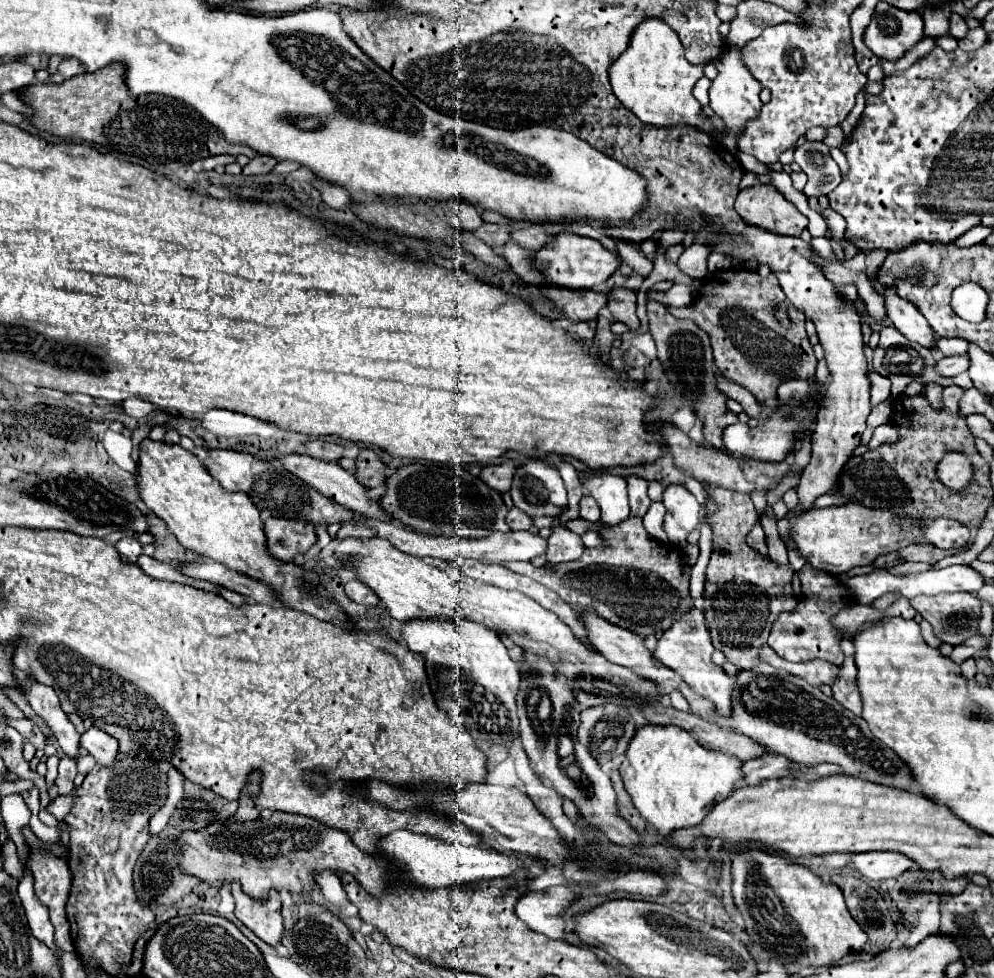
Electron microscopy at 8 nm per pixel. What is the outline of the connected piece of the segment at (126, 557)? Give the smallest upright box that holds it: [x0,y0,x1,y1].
[117,539,141,563]

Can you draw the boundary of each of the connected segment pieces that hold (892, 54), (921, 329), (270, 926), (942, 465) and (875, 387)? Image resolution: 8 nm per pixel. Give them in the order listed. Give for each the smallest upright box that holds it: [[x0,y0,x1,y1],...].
[[863,1,923,61],[883,285,935,349],[231,885,285,947],[937,451,974,491],[870,369,891,405]]

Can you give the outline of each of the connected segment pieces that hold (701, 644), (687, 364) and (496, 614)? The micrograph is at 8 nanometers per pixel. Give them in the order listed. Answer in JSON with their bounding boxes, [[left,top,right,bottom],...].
[[653,609,737,717],[647,301,737,449],[333,537,663,709]]

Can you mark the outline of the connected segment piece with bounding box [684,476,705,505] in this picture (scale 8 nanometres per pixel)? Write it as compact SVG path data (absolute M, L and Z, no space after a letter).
M686 476L688 478L688 484L684 484L684 486L688 489L688 491L691 491L695 497L697 497L697 500L702 505L705 503L705 489L704 489L704 483L701 482L694 482L695 478L692 476Z

